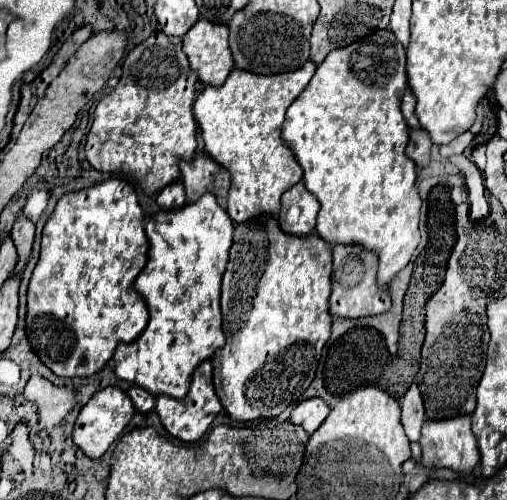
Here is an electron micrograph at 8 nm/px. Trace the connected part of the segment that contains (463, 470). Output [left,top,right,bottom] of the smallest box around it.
[422,416,480,474]

